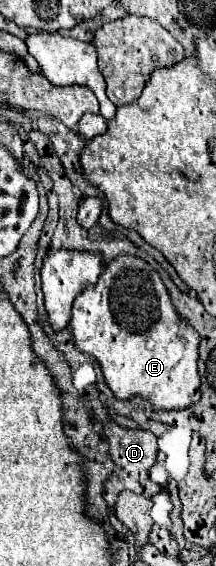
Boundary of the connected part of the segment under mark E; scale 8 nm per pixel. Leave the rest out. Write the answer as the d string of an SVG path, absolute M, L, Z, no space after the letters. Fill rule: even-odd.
M120 256L116 262L104 266L98 284L84 290L74 300L70 332L74 348L92 356L100 368L104 382L118 400L130 400L134 396L146 396L152 410L184 410L200 400L200 376L198 376L198 334L190 326L180 322L176 310L172 310L170 296L154 268L142 258Z

